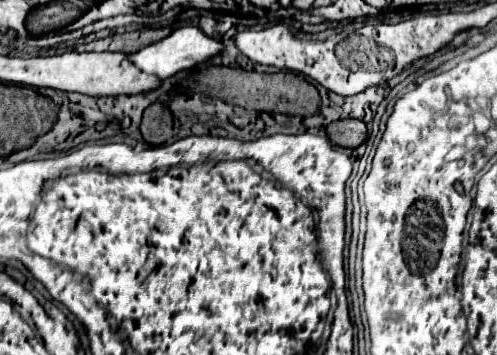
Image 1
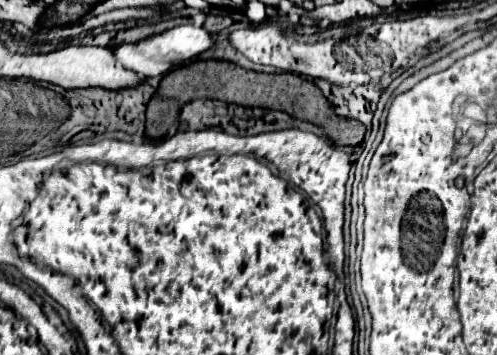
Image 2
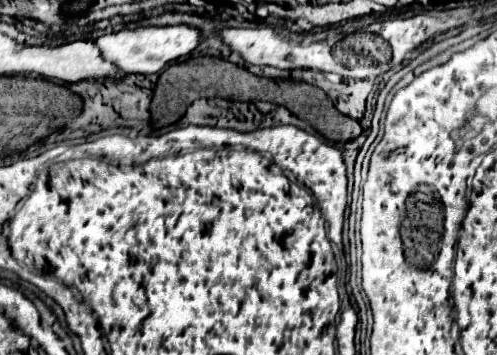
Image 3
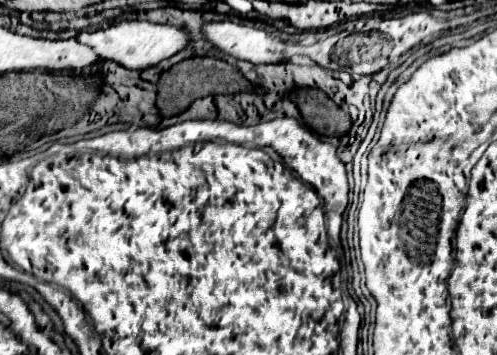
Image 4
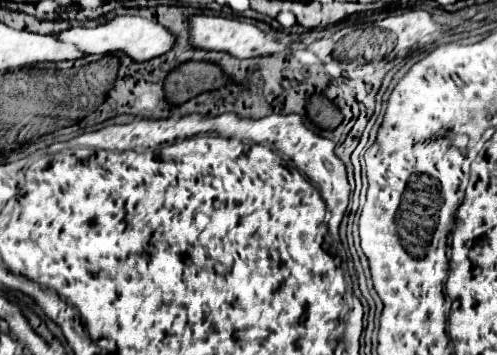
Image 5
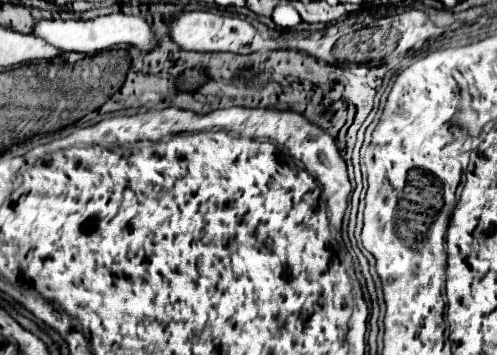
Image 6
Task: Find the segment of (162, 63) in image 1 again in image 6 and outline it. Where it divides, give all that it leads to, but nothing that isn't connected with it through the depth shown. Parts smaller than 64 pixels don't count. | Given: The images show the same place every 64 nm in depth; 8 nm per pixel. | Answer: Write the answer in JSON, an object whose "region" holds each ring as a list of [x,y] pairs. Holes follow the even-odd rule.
{"region":[[[106,14],[96,16],[88,20],[46,20],[40,18],[34,28],[32,36],[56,46],[60,52],[84,52],[84,54],[96,54],[102,50],[108,50],[118,44],[134,44],[136,48],[148,52],[156,46],[154,32],[150,24],[140,16],[126,16],[126,14]]]}

